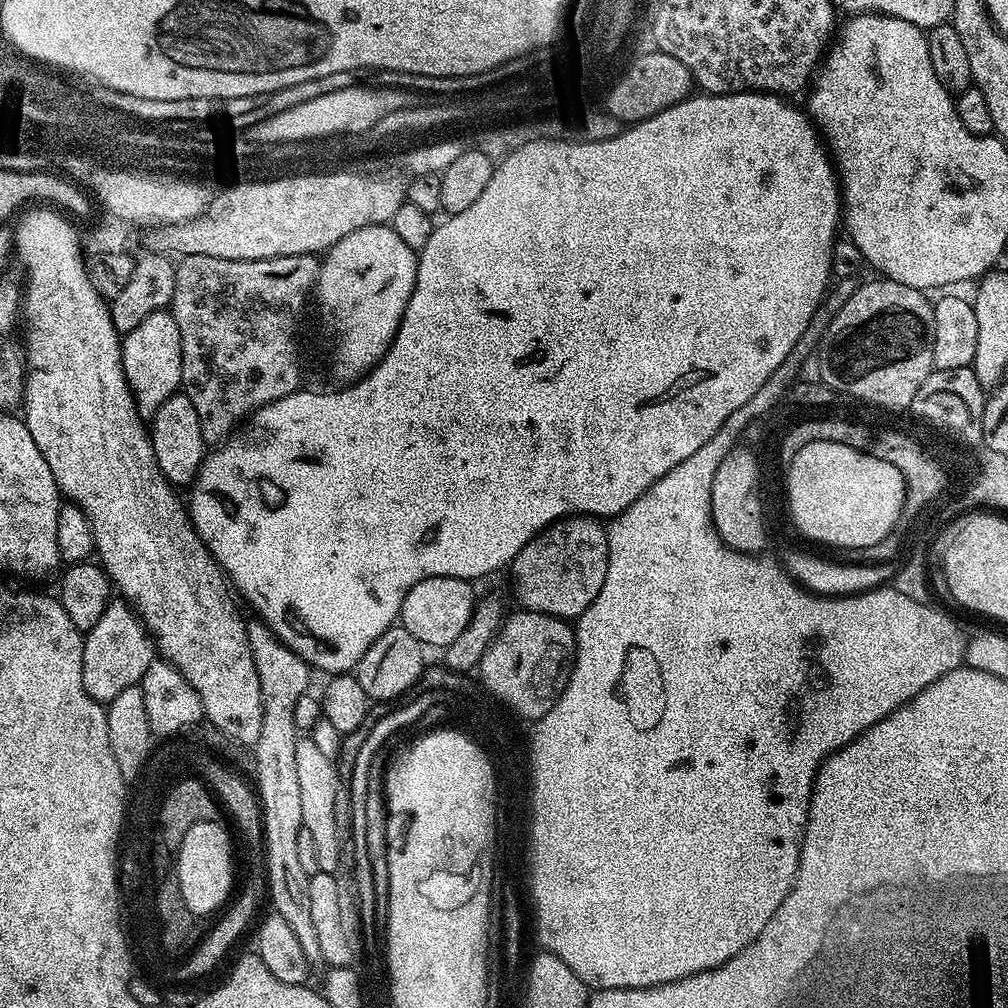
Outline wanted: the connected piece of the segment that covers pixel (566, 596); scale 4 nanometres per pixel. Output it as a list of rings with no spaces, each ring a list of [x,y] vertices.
[[[591,516],[563,517],[556,521],[528,542],[510,565],[523,609],[567,620],[579,619],[592,605],[602,590],[608,568],[607,527]]]

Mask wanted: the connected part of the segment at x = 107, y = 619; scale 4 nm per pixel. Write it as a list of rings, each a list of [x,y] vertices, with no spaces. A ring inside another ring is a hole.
[[[113,599],[106,610],[102,610],[102,618],[98,618],[84,636],[82,682],[86,686],[86,694],[101,702],[118,698],[122,690],[139,685],[157,656],[155,643],[135,608],[123,599]]]

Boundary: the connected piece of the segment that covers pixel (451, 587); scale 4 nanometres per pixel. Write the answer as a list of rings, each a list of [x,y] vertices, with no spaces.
[[[428,576],[406,594],[400,607],[399,623],[406,630],[410,630],[410,634],[414,634],[414,638],[418,638],[421,644],[425,646],[433,644],[437,650],[443,650],[450,642],[454,642],[454,638],[458,638],[458,634],[462,634],[462,630],[466,630],[472,611],[476,609],[478,600],[477,597],[472,597],[472,587],[469,581],[459,580],[453,576]]]

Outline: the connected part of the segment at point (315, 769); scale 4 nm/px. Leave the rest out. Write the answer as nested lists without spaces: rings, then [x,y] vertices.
[[[300,738],[294,746],[294,763],[296,763],[298,791],[302,801],[303,828],[310,830],[320,871],[339,873],[340,820],[336,817],[336,803],[340,800],[342,789],[335,759],[326,758],[310,738]]]

